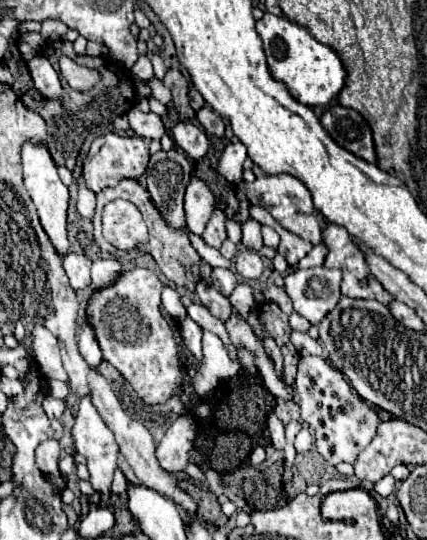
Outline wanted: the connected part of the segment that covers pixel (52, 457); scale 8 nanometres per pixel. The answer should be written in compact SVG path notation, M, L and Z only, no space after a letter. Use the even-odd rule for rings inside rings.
M49 439L49 441L41 443L37 449L37 467L45 475L59 477L59 453L61 453L61 447L57 441Z

